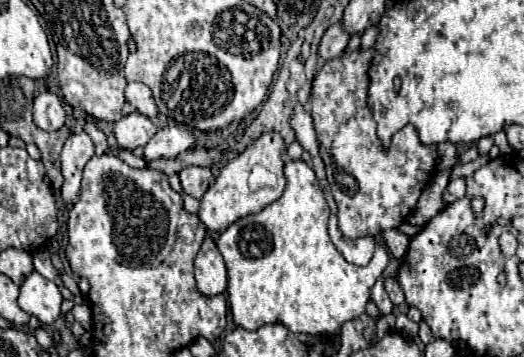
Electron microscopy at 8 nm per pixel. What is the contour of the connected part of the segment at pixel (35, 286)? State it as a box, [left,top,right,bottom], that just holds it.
[19,272,61,324]

